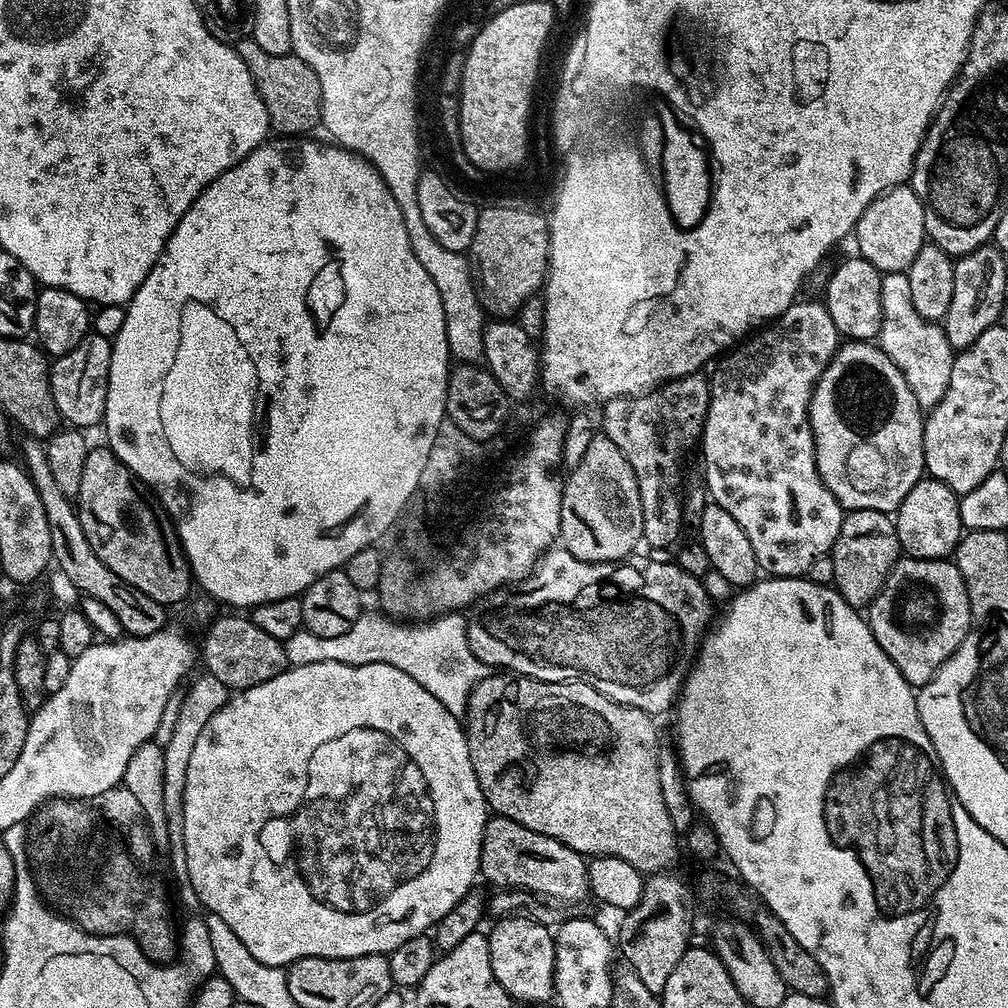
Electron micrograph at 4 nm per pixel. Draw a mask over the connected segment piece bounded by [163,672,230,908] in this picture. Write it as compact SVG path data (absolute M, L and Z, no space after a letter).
M201 673L201 677L196 679L188 692L182 700L182 708L174 722L172 732L166 747L164 749L165 764L164 764L164 778L163 778L163 806L164 818L166 822L166 829L168 831L168 839L170 841L170 850L168 854L168 866L171 866L173 874L176 876L180 884L180 898L190 908L198 908L201 903L194 892L194 888L188 882L188 871L186 870L186 850L185 850L185 835L182 831L182 802L184 801L184 792L186 784L186 771L190 762L191 751L194 750L194 743L198 740L198 736L202 734L202 729L209 722L210 718L214 716L221 709L221 706L227 702L230 689L227 688L220 680L214 678L210 673Z

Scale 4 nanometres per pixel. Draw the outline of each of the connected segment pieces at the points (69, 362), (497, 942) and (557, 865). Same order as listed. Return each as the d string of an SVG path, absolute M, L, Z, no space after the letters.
M89 334L66 354L55 357L48 370L48 385L54 398L54 406L60 411L61 421L71 427L89 430L101 423L106 410L106 390L110 378L112 340Z
M505 916L495 921L492 932L487 933L490 946L490 966L494 970L494 978L502 986L504 993L513 1001L524 1004L544 1004L554 996L554 950L556 942L549 925L540 924L534 919L527 920L521 916Z
M495 814L489 815L482 834L480 876L496 884L492 886L497 889L521 888L548 902L561 900L564 904L572 904L589 895L585 857L554 838L546 838L546 834L526 830L526 826Z

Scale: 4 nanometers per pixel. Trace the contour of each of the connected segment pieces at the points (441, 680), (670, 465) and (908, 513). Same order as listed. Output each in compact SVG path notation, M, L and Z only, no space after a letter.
M361 611L354 626L350 626L346 634L337 634L334 638L322 638L322 634L307 630L290 634L290 638L283 641L285 658L291 666L306 666L310 662L342 662L346 666L395 666L402 670L402 674L410 674L410 678L414 678L422 690L430 690L430 694L434 694L434 698L438 698L438 702L442 702L450 714L463 717L468 710L468 695L472 687L486 675L486 666L468 645L467 619L459 611L454 611L405 626L376 612Z
M693 374L669 380L651 392L642 392L638 396L619 396L602 406L602 432L622 450L637 475L642 500L643 543L652 548L671 549L681 539L683 506L680 463L684 460L684 451L691 444L693 447L703 433L710 402L709 381L702 377Z
M921 478L910 494L902 498L894 513L894 521L901 553L927 560L951 557L966 531L960 517L960 496L952 492L950 486L931 478Z

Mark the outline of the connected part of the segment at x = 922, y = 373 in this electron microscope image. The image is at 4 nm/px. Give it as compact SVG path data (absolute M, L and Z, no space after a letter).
M885 272L881 275L882 322L878 337L879 348L888 355L890 362L902 370L906 386L914 390L918 406L930 410L942 402L946 386L950 386L950 370L954 359L954 349L946 338L943 327L935 320L926 320L914 310L910 302L910 282L907 272Z

